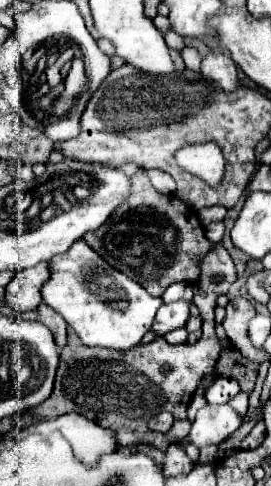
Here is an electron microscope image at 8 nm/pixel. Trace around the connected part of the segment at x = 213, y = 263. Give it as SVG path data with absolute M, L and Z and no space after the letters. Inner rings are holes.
M216 244L216 248L202 260L202 276L192 284L193 303L203 317L202 338L196 344L178 344L172 346L164 338L156 338L146 346L134 346L130 350L110 350L100 346L84 346L76 332L68 328L68 346L60 352L60 366L56 372L54 390L48 400L44 400L34 414L42 418L58 418L68 412L84 414L86 418L100 422L100 426L116 430L118 444L124 448L134 446L152 446L158 450L166 450L176 438L184 438L190 430L190 422L186 418L186 408L192 400L194 390L200 382L214 372L214 366L220 358L220 344L216 338L215 308L216 298L226 294L232 282L236 280L236 268L230 254ZM170 364L172 372L162 374L160 366ZM162 410L170 410L174 414L174 424L166 434L152 432L148 428L148 420Z

